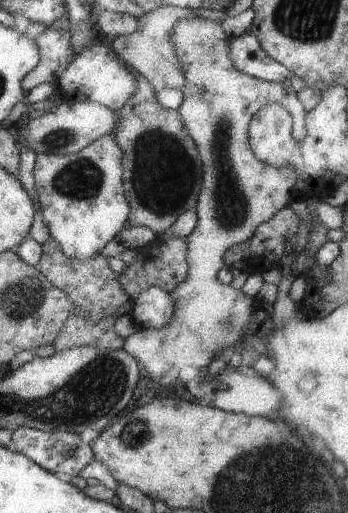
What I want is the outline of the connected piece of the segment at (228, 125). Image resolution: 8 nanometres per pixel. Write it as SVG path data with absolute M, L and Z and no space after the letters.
M201 17L182 18L173 25L171 40L187 80L186 87L183 89L185 98L178 110L189 133L197 143L205 174L196 207L198 220L192 233L187 236L189 272L186 281L170 292L171 298L176 301L171 323L168 322L163 328L158 329L142 328L134 335L125 338L124 349L137 357L150 377L154 377L160 385L174 385L179 380L178 375L184 367L190 365L199 370L210 365L214 354L222 347L229 346L232 349L250 316L264 306L257 297L246 297L239 289L234 289L219 280L219 271L226 267L224 253L228 251L228 247L250 240L257 227L270 220L280 208L292 205L292 200L299 198L297 189L301 184L291 168L287 166L275 168L263 164L258 159L249 142L250 122L266 104L280 104L291 115L292 137L295 142L299 142L305 136L306 115L303 105L298 101L297 93L288 83L272 83L248 75L234 65L230 55L231 38L226 33L223 22Z

